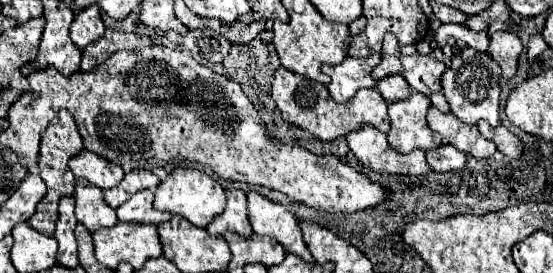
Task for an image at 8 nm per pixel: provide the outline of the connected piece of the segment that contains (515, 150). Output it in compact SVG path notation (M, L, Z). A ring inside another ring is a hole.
M480 121L478 129L484 137L494 141L498 151L502 151L504 155L508 155L508 157L520 157L522 155L524 143L512 131L508 131L504 125L492 127L492 125L488 125L488 121Z

